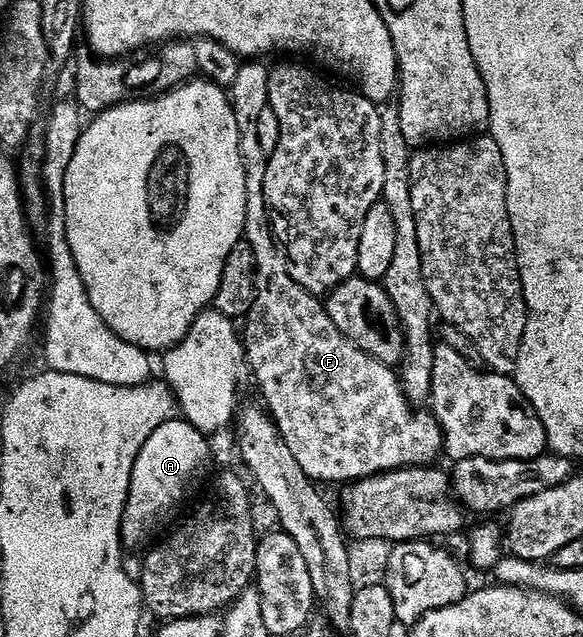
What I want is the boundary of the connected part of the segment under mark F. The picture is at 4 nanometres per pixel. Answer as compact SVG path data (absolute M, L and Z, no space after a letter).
M247 228L244 239L256 255L258 293L244 318L245 364L254 368L261 400L278 424L288 451L304 467L310 480L353 483L396 469L426 467L444 453L442 429L430 411L416 411L402 390L399 374L383 361L370 357L352 343L332 323L325 304L292 279L289 264L274 235L273 228Z

